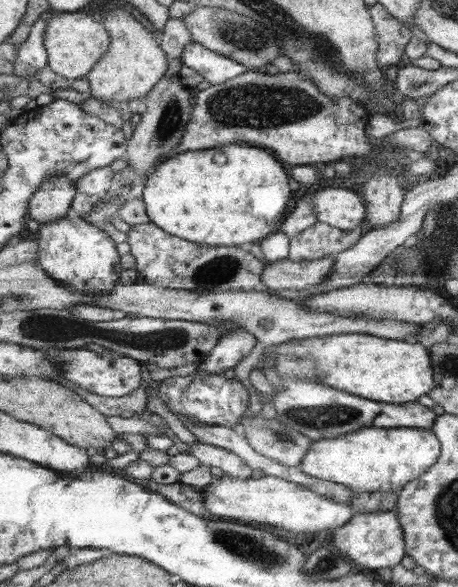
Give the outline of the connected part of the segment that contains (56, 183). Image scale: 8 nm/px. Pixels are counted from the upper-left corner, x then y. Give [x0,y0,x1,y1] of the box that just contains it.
[29,177,77,224]

